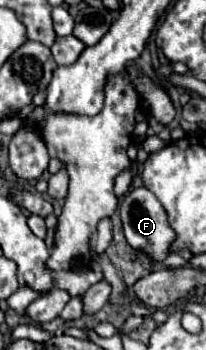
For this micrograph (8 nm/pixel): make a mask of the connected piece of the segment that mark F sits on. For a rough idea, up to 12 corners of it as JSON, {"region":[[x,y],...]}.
{"region":[[152,191],[120,203],[126,241],[162,263],[176,231]]}

